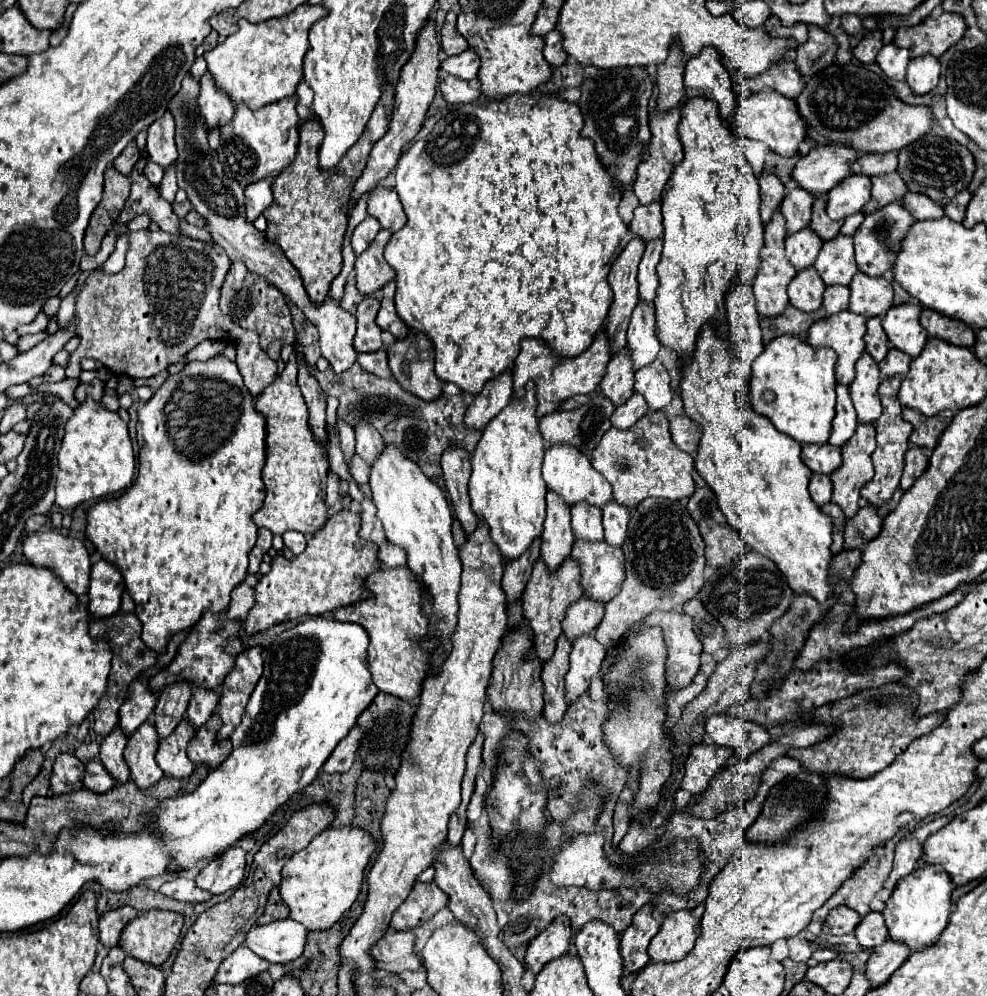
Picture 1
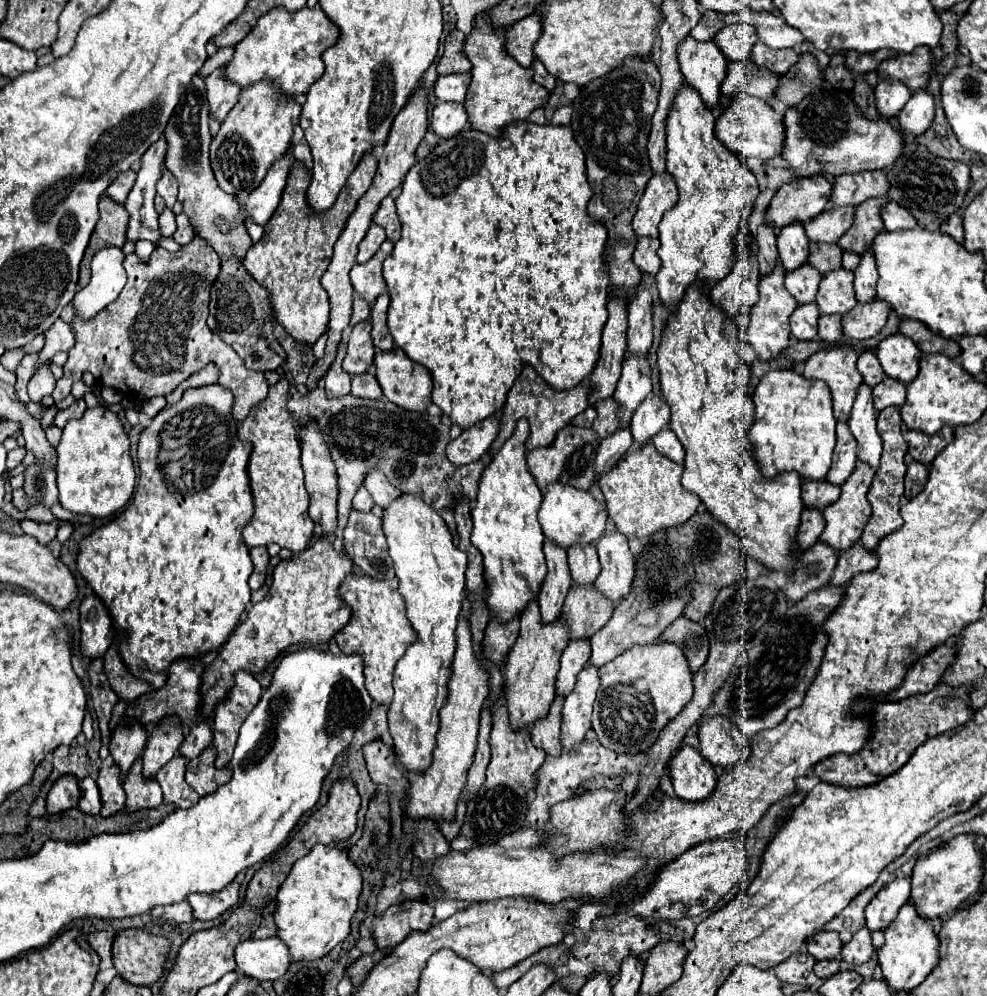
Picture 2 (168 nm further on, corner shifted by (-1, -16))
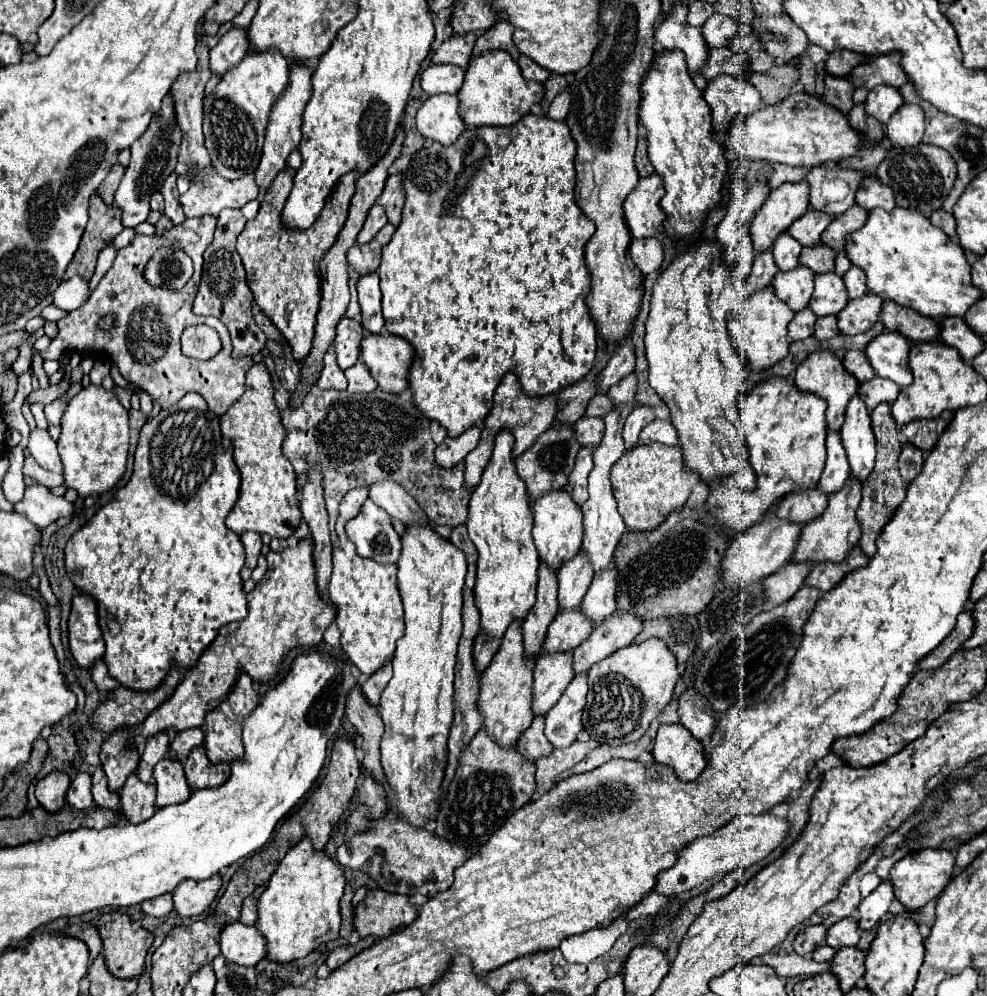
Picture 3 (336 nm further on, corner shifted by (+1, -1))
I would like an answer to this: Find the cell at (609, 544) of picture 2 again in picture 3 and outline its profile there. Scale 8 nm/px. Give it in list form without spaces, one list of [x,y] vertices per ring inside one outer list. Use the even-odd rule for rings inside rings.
[[[611,563],[609,569],[601,573],[601,577],[593,577],[593,583],[583,597],[581,609],[589,619],[593,619],[595,625],[599,625],[605,617],[613,613],[613,609],[617,609],[615,603],[617,603],[617,569],[613,569]]]

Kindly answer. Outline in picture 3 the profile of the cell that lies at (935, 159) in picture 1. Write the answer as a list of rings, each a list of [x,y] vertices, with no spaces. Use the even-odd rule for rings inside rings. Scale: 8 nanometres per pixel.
[[[927,143],[913,145],[909,149],[891,147],[887,151],[887,157],[881,161],[881,165],[877,169],[877,177],[881,179],[881,183],[885,183],[893,189],[895,201],[899,207],[915,209],[915,211],[923,213],[925,217],[931,217],[933,225],[943,229],[951,239],[957,239],[957,233],[955,233],[957,221],[955,221],[953,213],[945,213],[941,209],[941,205],[943,205],[945,197],[949,195],[949,189],[953,187],[953,181],[957,177],[957,163],[953,161],[953,157],[949,157],[949,153],[945,153],[945,149],[937,149],[937,145],[927,145]]]

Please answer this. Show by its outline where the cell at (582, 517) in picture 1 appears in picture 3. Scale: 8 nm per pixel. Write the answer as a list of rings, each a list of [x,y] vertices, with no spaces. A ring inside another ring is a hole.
[[[581,549],[581,553],[573,557],[573,561],[565,561],[565,565],[561,565],[561,569],[557,571],[557,577],[559,577],[559,607],[561,609],[579,607],[593,579],[593,569],[589,569],[589,557],[585,557],[585,551]]]

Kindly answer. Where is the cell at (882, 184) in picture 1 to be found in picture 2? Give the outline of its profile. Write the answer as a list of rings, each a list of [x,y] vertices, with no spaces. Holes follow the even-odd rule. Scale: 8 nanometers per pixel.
[[[883,198],[883,200],[865,200],[863,204],[859,204],[859,206],[855,208],[853,226],[837,240],[837,244],[839,244],[839,248],[841,248],[843,252],[855,252],[855,254],[863,256],[863,252],[865,252],[867,246],[873,242],[873,238],[883,230],[883,220],[881,220],[881,216],[879,216],[879,208],[883,208],[885,202],[887,202],[887,198]]]

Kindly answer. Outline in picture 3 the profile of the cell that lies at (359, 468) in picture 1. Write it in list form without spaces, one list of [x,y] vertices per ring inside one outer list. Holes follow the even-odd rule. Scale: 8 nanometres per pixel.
[[[367,487],[351,489],[339,507],[337,535],[341,549],[333,553],[333,575],[329,581],[329,601],[337,605],[337,627],[341,631],[341,647],[349,661],[365,675],[371,677],[385,663],[393,659],[395,641],[403,635],[403,603],[397,591],[397,565],[381,565],[373,559],[363,559],[357,555],[355,545],[345,537],[345,523],[355,517],[369,497]]]

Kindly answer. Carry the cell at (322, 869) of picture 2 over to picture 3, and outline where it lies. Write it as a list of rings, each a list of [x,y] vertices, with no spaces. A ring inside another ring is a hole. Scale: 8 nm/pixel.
[[[305,835],[281,859],[267,889],[259,897],[257,929],[261,929],[267,939],[267,959],[289,963],[309,955],[321,943],[337,939],[341,929],[339,901],[343,891],[345,875],[337,861],[333,861],[325,851],[315,849],[311,839]]]

